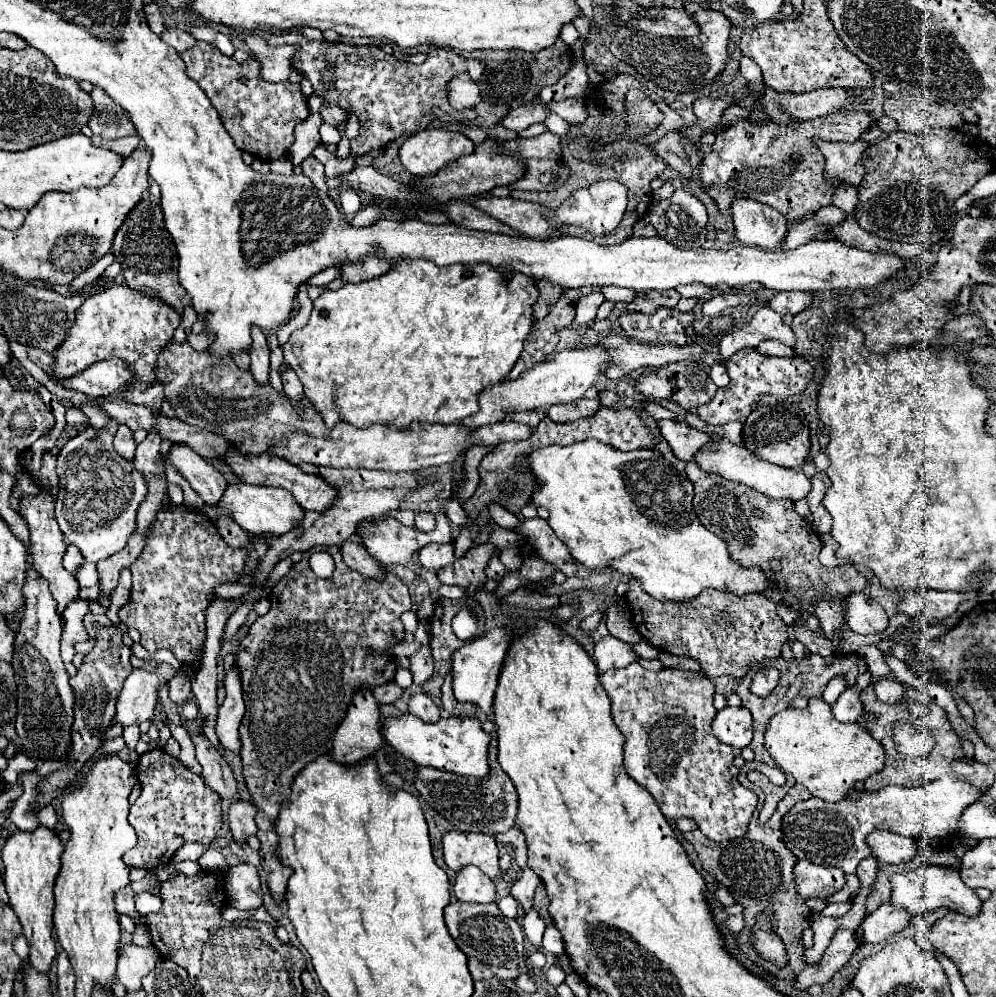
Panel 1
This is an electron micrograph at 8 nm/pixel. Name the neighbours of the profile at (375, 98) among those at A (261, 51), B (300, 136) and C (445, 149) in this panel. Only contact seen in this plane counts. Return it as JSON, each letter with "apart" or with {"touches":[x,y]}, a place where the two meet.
{"A":{"touches":[270,45]},"B":{"touches":[319,97]},"C":{"touches":[418,131]}}

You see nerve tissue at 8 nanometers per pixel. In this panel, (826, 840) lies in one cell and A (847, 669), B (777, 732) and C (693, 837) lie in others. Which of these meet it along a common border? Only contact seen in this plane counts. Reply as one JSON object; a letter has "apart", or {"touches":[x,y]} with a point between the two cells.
{"A":"apart","B":{"touches":[834,801]},"C":{"touches":[782,831]}}

